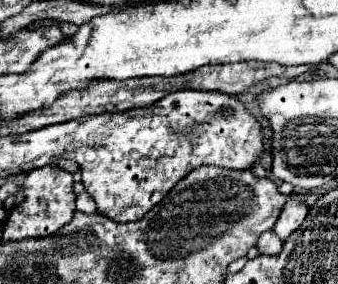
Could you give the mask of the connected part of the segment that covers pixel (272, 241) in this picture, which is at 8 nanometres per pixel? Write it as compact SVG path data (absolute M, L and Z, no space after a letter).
M267 230L261 234L259 242L257 242L257 250L259 254L267 254L267 256L275 256L279 250L283 248L283 242L275 236L273 230Z

